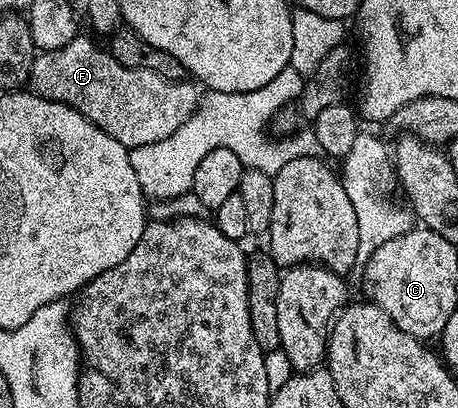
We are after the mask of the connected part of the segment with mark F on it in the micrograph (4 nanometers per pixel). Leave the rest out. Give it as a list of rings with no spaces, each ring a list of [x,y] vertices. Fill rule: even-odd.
[[[74,38],[63,46],[62,43],[55,45],[53,50],[35,53],[29,80],[33,93],[50,98],[54,102],[75,106],[84,117],[92,120],[92,124],[96,124],[96,128],[108,132],[112,140],[120,140],[120,144],[127,148],[154,144],[156,140],[167,138],[197,110],[200,93],[198,94],[199,87],[193,81],[173,82],[164,76],[156,76],[156,72],[124,68],[124,64],[120,64],[111,56],[109,49],[102,47],[101,50],[100,47],[94,46],[95,39],[90,38]]]

